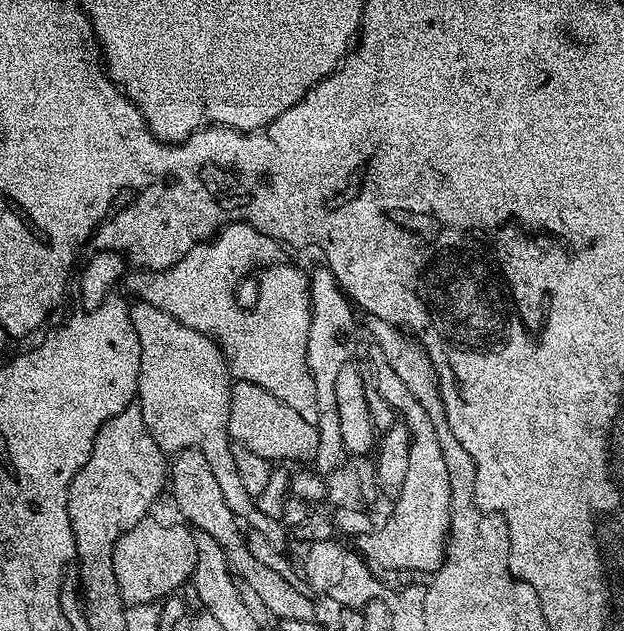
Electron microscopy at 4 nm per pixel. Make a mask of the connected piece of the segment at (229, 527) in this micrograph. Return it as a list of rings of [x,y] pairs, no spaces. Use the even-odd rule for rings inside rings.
[[[185,448],[184,451],[175,453],[170,464],[170,492],[176,499],[176,508],[181,512],[183,519],[196,532],[205,532],[222,546],[222,554],[226,554],[226,562],[229,566],[235,565],[236,560],[252,560],[250,546],[245,540],[245,529],[241,521],[226,506],[226,497],[222,495],[222,489],[218,481],[214,479],[214,473],[210,471],[210,462],[206,462],[206,454],[202,454],[197,448]]]

